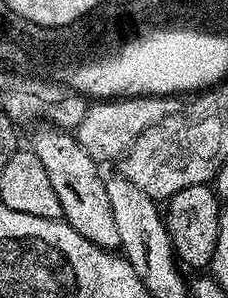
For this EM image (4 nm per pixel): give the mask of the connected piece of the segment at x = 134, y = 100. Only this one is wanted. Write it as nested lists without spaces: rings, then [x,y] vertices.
[[[142,95],[93,102],[82,123],[74,130],[78,145],[82,145],[82,149],[86,149],[86,153],[90,153],[90,157],[95,159],[97,164],[105,165],[104,163],[110,162],[111,159],[119,160],[147,127],[153,127],[155,123],[177,110],[178,103],[175,101],[177,100],[172,97]]]

